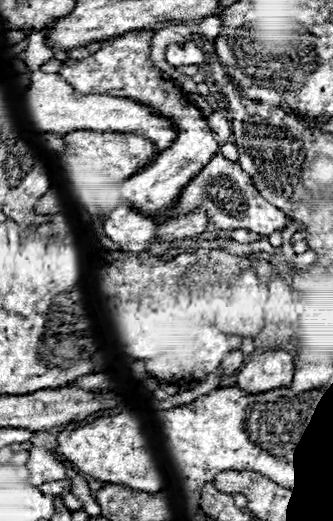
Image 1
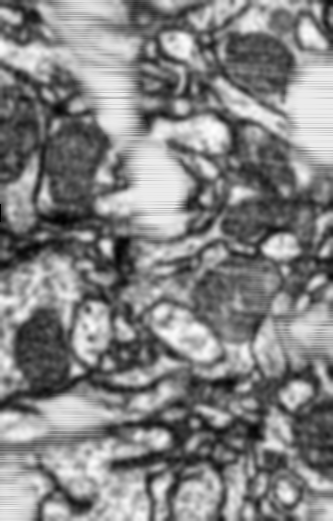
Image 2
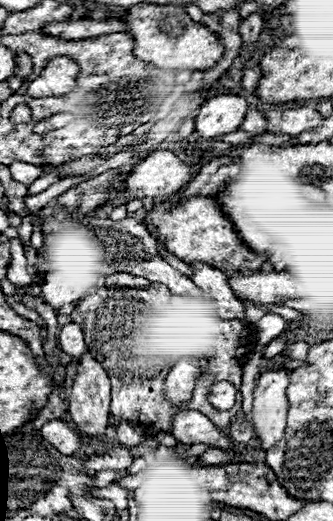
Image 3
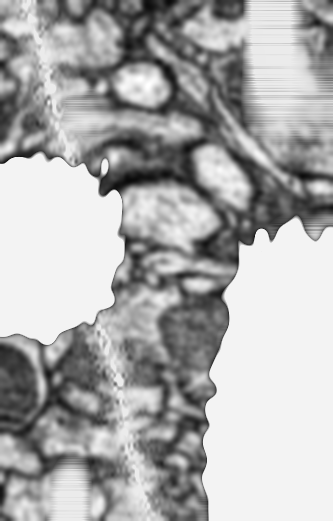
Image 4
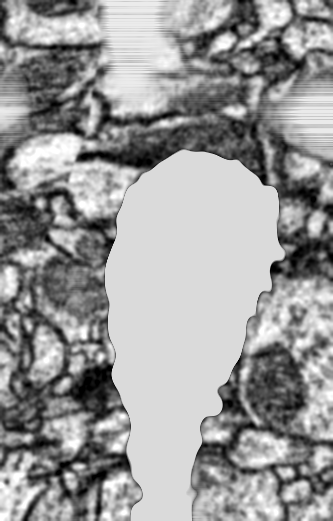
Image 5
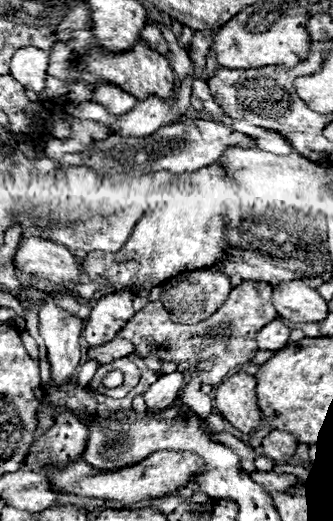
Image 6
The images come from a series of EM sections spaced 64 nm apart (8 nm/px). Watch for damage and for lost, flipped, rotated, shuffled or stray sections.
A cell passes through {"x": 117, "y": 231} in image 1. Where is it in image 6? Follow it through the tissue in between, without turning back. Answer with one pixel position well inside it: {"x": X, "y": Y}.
{"x": 51, "y": 262}

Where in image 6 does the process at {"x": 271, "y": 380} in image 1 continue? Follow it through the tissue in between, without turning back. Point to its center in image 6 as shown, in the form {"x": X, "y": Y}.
{"x": 279, "y": 444}

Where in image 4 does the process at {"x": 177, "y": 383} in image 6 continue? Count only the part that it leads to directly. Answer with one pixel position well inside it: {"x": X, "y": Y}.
{"x": 143, "y": 400}

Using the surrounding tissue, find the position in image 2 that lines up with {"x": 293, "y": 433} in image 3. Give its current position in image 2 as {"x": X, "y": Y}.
{"x": 61, "y": 335}

